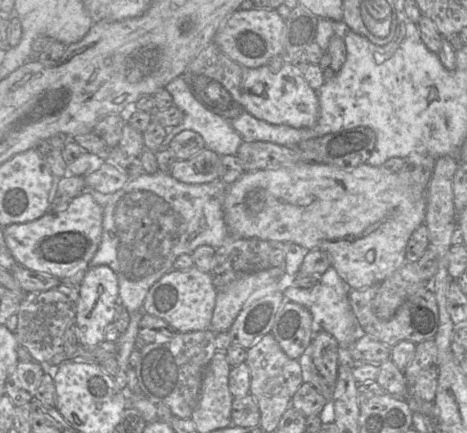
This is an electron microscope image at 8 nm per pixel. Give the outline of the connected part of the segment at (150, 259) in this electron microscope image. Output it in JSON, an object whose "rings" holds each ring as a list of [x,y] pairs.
{"rings":[[[158,170],[158,172],[154,174],[147,174],[144,172],[134,180],[128,181],[120,190],[111,194],[103,194],[94,189],[85,188],[84,191],[90,193],[93,196],[94,200],[101,206],[103,210],[102,239],[98,247],[98,250],[96,251],[94,257],[91,259],[89,263],[89,268],[93,268],[99,265],[107,265],[115,272],[118,278],[119,302],[125,306],[125,308],[128,310],[130,314],[130,323],[126,331],[120,334],[116,341],[117,344],[116,360],[117,360],[118,368],[120,370],[127,371],[128,368],[131,368],[129,365],[129,356],[135,348],[135,340],[139,334],[139,322],[142,318],[142,315],[144,314],[142,311],[142,306],[150,287],[155,282],[157,282],[164,274],[166,274],[167,272],[173,269],[173,264],[180,255],[182,254],[191,255],[193,251],[201,245],[209,245],[216,250],[219,247],[221,247],[223,244],[225,244],[227,241],[240,239],[240,238],[232,238],[230,236],[224,219],[223,203],[227,192],[227,186],[228,184],[226,184],[221,179],[204,184],[186,184],[173,178],[170,175],[170,173],[166,173]]]}

